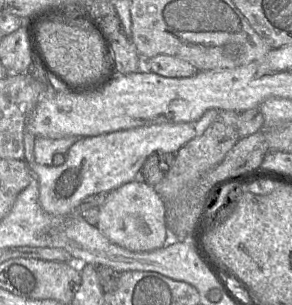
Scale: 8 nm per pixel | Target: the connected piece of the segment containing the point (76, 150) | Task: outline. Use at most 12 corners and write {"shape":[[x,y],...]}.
{"shape":[[220,111],[83,137],[61,165],[30,163],[39,203],[69,216],[139,178]]}

